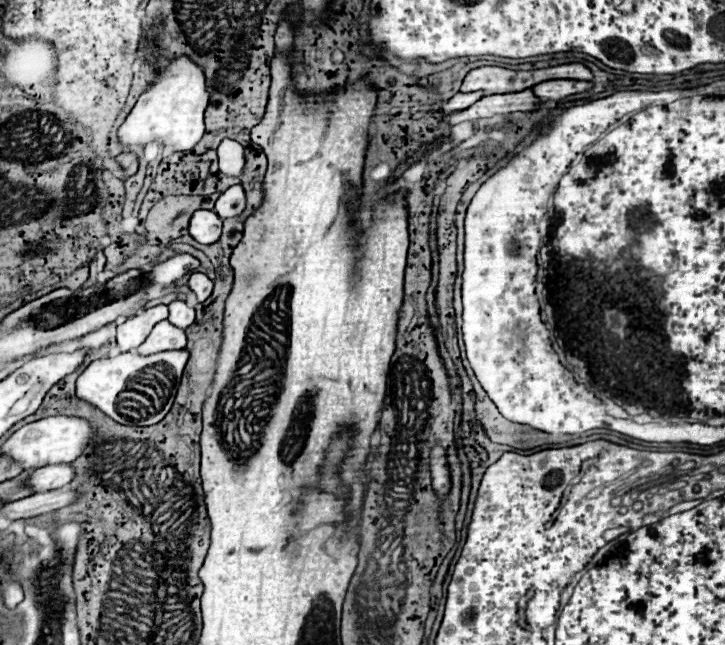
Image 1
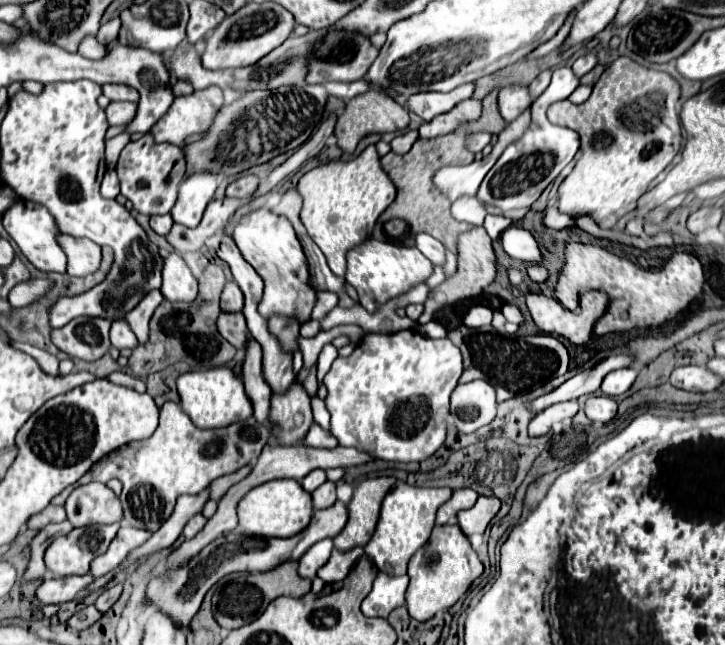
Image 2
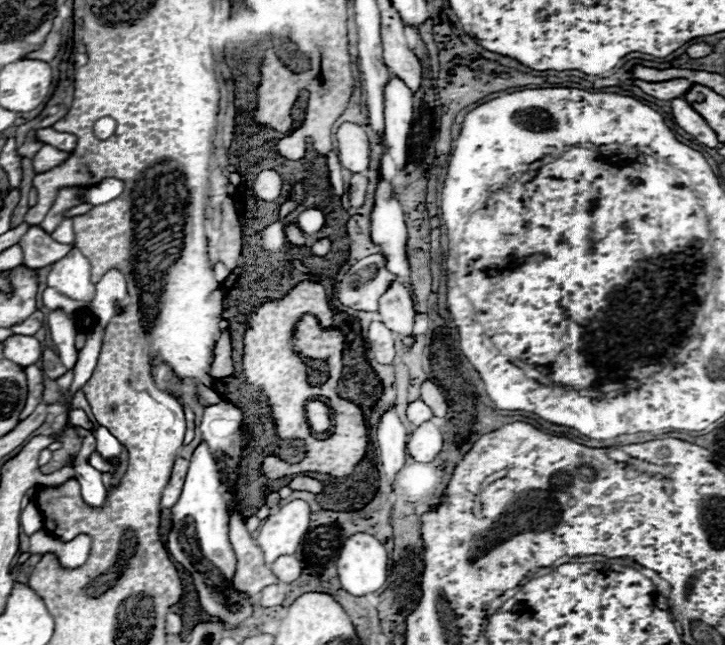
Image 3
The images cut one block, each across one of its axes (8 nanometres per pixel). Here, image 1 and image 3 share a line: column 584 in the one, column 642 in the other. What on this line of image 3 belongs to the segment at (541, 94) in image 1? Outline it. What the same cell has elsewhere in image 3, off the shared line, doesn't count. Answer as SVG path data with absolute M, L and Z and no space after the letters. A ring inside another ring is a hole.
M674 78L670 82L642 82L642 80L636 80L634 82L642 92L658 98L658 100L674 100L678 96L684 96L694 84L690 80L684 80L684 78Z

